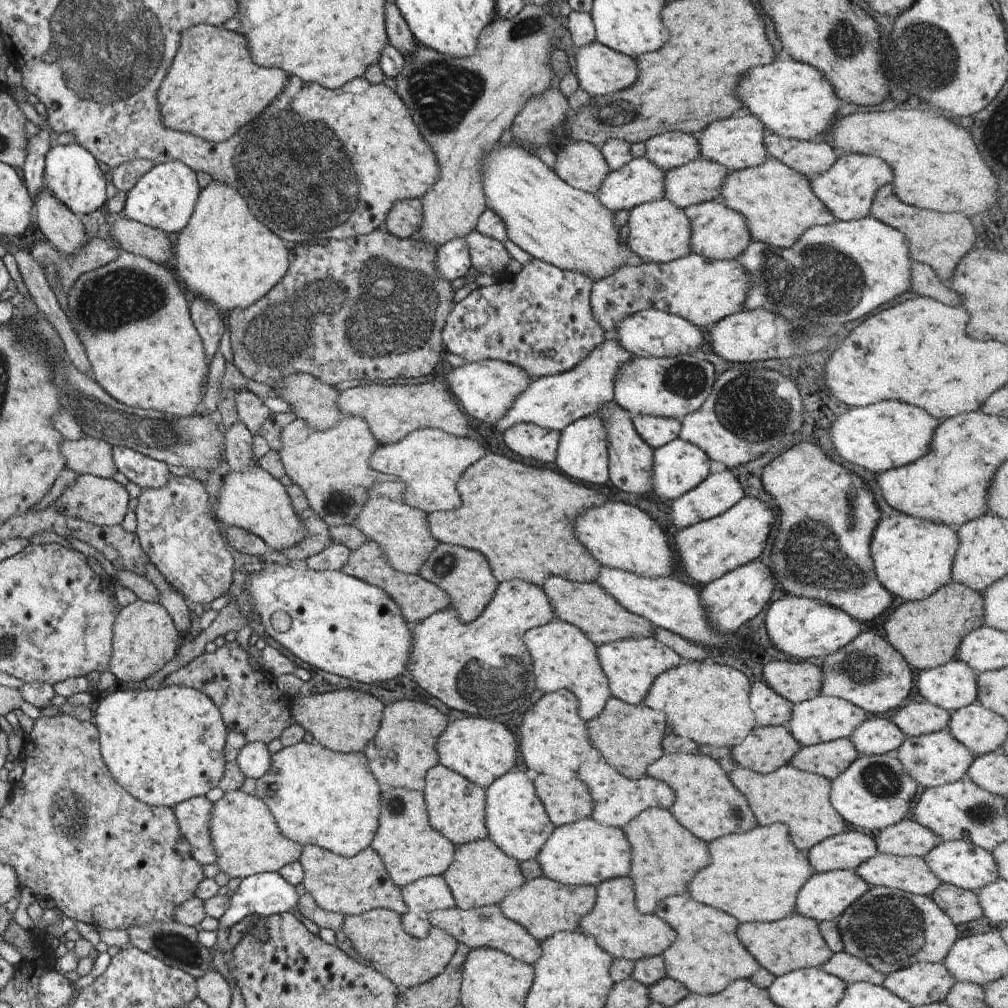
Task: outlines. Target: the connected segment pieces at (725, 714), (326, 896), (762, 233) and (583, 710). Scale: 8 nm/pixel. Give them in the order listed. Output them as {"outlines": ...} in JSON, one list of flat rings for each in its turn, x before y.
{"outlines":[[[709,658,700,662,681,662,654,679,642,704,662,710,668,718,674,736,694,740,698,745,732,748,740,744,757,727,749,698,748,677,726,664,716,664]],[[316,845,304,846,301,859,298,860,304,877,302,884,314,898,319,908,326,912,336,912,342,916,360,915,376,908,386,908,404,915,408,908,402,900,401,888,390,880,382,856,372,848,366,848,355,856,344,857,320,848]],[[774,158,758,167,730,172,723,182,720,199,745,216,754,241,783,249,789,249,810,227,838,221,815,195,810,178]],[[554,617,548,624,530,629,523,638,531,656,536,686,545,693,558,689,573,692,579,700,580,720,587,722,602,712,611,690,600,664,597,648,578,627]]]}

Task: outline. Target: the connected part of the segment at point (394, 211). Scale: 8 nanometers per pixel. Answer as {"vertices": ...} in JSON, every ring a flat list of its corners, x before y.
{"vertices":[[405,199,394,202,384,220,391,235,401,239,415,237,422,224,422,204,420,199]]}

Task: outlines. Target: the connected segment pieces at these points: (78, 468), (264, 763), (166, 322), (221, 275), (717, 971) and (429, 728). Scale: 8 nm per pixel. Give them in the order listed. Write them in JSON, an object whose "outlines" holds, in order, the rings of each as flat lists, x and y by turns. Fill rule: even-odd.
{"outlines":[[[82,437,78,440,63,440,61,453,65,456,65,466,79,475,94,475,112,479,118,473,116,461,113,459,113,445,103,438]],[[264,742,247,743,240,750,236,764,244,777,258,780,272,767,272,754]],[[124,250,116,260,89,273,84,273,80,278,77,278,68,292,67,299,68,308,72,312,72,316,74,316,72,330,76,332,84,345,87,357,92,365,95,380,110,396,129,407,151,408,177,417,189,417,190,414,196,414,196,406,204,398,204,378,208,374,208,360,206,360,206,354,204,354,204,348,202,348,202,340,200,340,200,336,198,336,198,332,196,332,196,328,192,324,184,292,182,292,180,284,174,280,172,272,166,266,156,264,149,258]],[[216,181,202,190,189,225,178,232,173,258,176,258,176,270,180,278,186,282,188,288,197,292,196,297,214,302,225,316,233,308,246,308,256,303,258,299,268,295,284,278,289,271,288,248,282,239,257,220,244,198,234,188]],[[687,893,662,900,653,914,676,932,674,943,662,952,666,977,676,980,690,993,719,994,728,984,739,979,750,979,760,970,760,964,736,936,740,923,734,920,734,916,694,902]],[[402,700,396,704,387,704,383,710,376,737,372,738,372,741,363,751,378,784,383,789,399,787,422,791,426,772,438,765,436,740,448,724,446,715,443,715,436,707,431,707,426,703]]]}

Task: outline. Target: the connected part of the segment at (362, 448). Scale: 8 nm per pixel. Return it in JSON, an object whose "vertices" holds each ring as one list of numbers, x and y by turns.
{"vertices":[[346,416,337,425,326,430,313,429,305,420,294,418,281,432,282,448,279,450,286,474,307,496,309,507,327,522,329,527,352,525,368,500,368,492,374,484,386,482,388,476,372,470,369,460,382,445,375,439,367,420,361,416]]}

